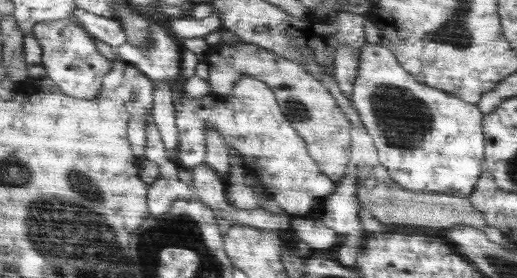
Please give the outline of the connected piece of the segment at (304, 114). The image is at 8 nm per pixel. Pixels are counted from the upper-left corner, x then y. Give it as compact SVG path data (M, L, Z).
M238 42L237 44L215 44L205 53L203 60L208 65L208 83L214 94L226 95L238 84L239 77L251 75L273 89L276 100L292 126L308 143L309 156L314 158L334 183L345 176L349 158L350 123L338 101L313 74L307 73L304 66L290 61L260 45Z

